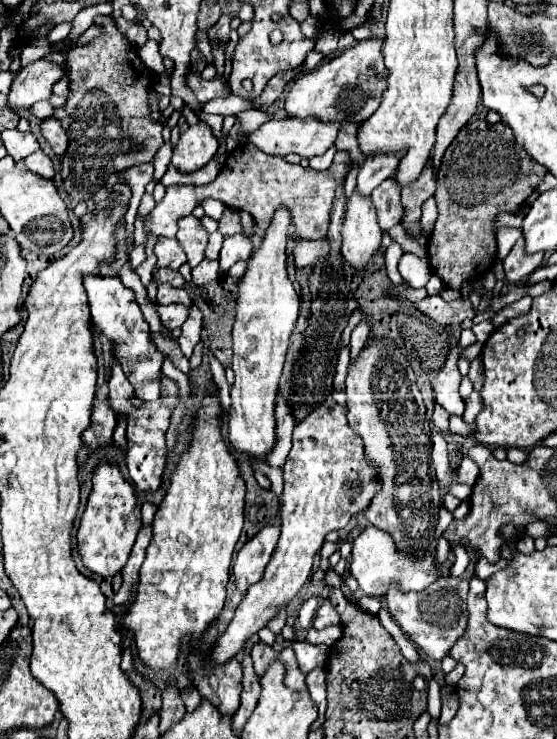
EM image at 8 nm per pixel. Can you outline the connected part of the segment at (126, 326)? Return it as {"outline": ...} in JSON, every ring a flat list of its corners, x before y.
{"outline":[[85,276,83,286,87,290,89,308,93,314,93,322,103,330,103,334,111,340,113,350,123,366,125,376,135,388,137,398,155,400,159,398,159,374,163,364,163,354,149,342,149,324,145,322,141,308,135,300,135,294,127,290,119,278,101,278,101,276]]}

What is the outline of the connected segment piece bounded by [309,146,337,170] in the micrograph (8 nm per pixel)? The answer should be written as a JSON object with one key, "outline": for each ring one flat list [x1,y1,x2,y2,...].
{"outline":[[331,146,325,154,321,154,321,156,317,156,317,158,311,158,309,160,309,166,313,168,313,170,327,170,329,166,331,166,331,162,333,162,333,156,335,156,335,146]]}

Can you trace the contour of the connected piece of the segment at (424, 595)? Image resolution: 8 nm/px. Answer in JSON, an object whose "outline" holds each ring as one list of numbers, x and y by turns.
{"outline":[[468,550,468,555,470,563,459,578,441,576,423,592,403,592,399,586,389,586,383,596,383,602,387,604,393,620,433,660,445,658,467,628,467,590,476,566,475,554]]}

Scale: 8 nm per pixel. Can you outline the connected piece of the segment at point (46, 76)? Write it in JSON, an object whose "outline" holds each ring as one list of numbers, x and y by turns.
{"outline":[[47,60,27,64,11,84,11,90,7,94,9,108,29,108,39,100,49,100,51,86,61,76,65,76,65,64,57,66]]}

